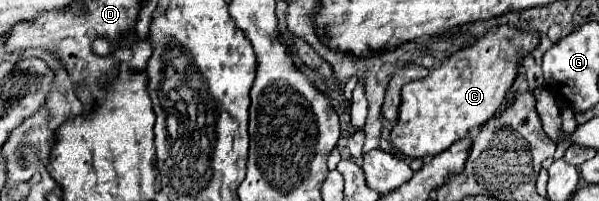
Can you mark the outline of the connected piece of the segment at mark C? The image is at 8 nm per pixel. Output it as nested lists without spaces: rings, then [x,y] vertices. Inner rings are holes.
[[[506,26],[492,28],[472,46],[446,58],[440,68],[430,70],[426,78],[404,84],[398,120],[390,130],[392,148],[408,158],[436,156],[480,128],[502,106],[506,92],[512,88],[518,74],[522,56],[536,44],[536,32],[522,32]],[[504,50],[512,50],[512,60]]]

